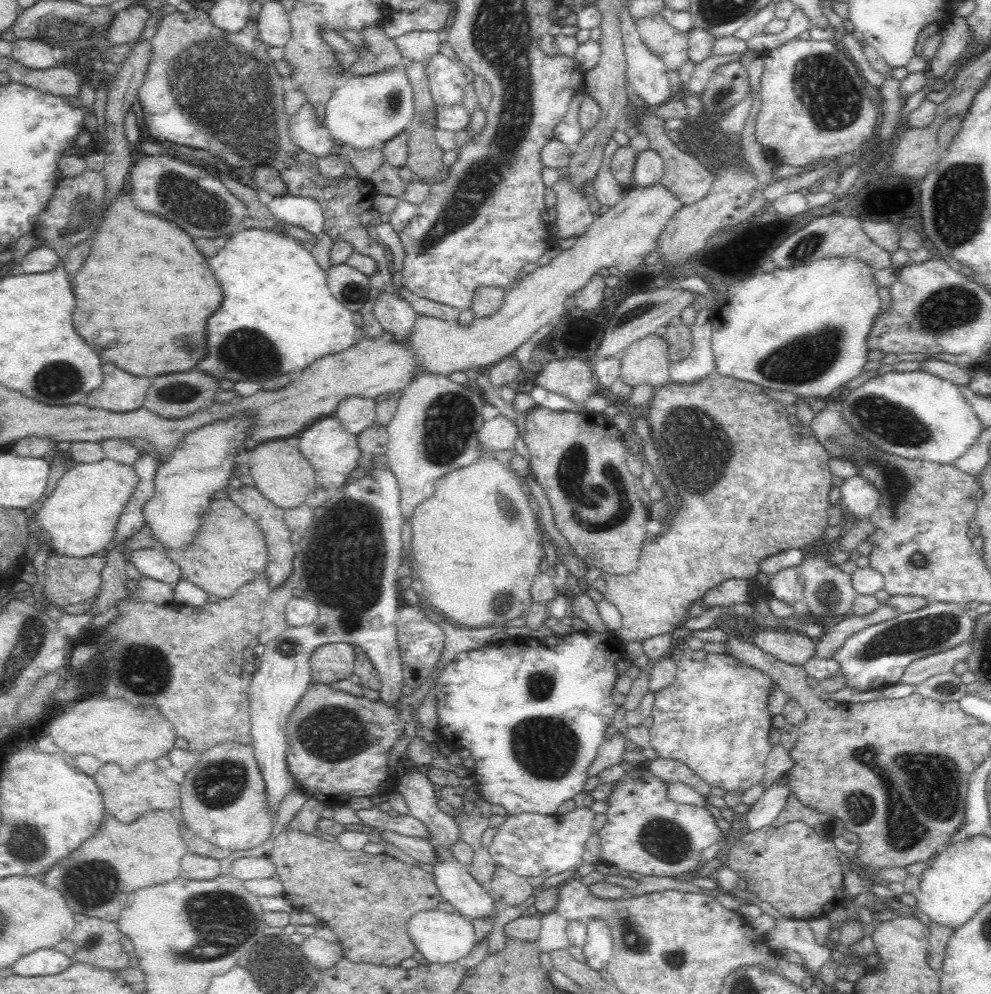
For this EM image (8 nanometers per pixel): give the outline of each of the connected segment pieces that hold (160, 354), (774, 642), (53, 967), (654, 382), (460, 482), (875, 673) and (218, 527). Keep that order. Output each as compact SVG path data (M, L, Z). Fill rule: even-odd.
M125 186L124 190L112 201L112 206L108 208L106 216L99 223L99 227L91 242L90 254L87 256L86 260L88 260L88 262L84 261L84 264L80 266L80 270L74 274L76 312L74 312L74 316L72 316L72 322L73 325L76 326L76 332L100 354L102 363L114 362L118 368L122 368L122 370L126 370L126 372L134 376L149 378L160 376L160 374L168 374L170 372L175 373L194 370L194 366L196 366L196 364L202 360L202 356L204 356L204 352L202 352L204 346L202 346L202 344L204 344L206 320L208 320L208 316L212 316L212 312L222 304L223 292L219 282L216 282L214 274L210 272L206 258L196 250L192 236L186 234L182 228L176 228L176 224L174 223L168 221L158 222L158 218L154 218L150 212L139 210L131 199L130 189ZM100 332L108 332L108 334L112 332L106 346L104 346L104 344L98 344L98 342L104 342L104 338L108 336L108 334L100 334ZM196 338L198 338L198 342L202 342L202 344L200 344L200 352L198 352L198 354L196 354L196 352L186 352L186 346L188 346L192 340L196 340Z
M764 629L754 634L754 644L786 664L802 665L813 656L815 639L797 631Z
M42 948L19 958L12 966L12 972L20 976L46 976L56 974L69 967L75 960L55 948Z
M660 332L636 340L622 352L619 377L631 388L648 384L656 390L671 382L669 372L667 342Z
M480 457L470 466L464 466L448 472L448 474L435 480L435 491L431 497L420 502L414 509L413 515L410 518L412 528L411 541L411 561L414 565L413 576L421 581L423 594L426 597L427 604L435 609L438 613L452 620L452 624L463 629L482 629L490 626L502 627L507 621L513 621L523 617L533 604L531 598L531 587L535 576L538 576L539 566L544 555L542 543L548 539L547 533L543 527L538 528L535 514L528 505L528 498L524 496L522 491L521 480L516 474L510 471L506 465L492 457Z
M931 601L930 604L916 609L914 612L904 612L892 620L878 622L878 624L872 624L872 627L856 632L844 640L844 644L834 652L832 659L836 659L840 663L840 674L844 675L848 688L859 691L884 690L898 683L908 664L914 660L969 641L974 628L975 615L972 610L956 603Z
M230 499L211 502L209 511L201 516L200 530L186 548L166 548L164 552L180 568L182 579L220 599L234 596L240 586L265 571L268 563L268 550L261 528Z

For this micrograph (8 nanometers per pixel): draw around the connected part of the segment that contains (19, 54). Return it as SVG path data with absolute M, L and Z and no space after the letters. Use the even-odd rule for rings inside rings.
M15 39L12 46L12 59L31 70L46 70L58 66L52 53L54 46L44 41Z

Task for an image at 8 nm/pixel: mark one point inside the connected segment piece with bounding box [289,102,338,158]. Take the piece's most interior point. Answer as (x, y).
(305, 131)

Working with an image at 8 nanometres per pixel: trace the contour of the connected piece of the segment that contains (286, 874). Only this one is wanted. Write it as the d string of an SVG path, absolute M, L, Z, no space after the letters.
M302 831L280 832L274 846L266 855L276 865L276 878L284 887L283 896L291 901L297 911L310 912L332 929L339 938L344 957L356 963L370 963L384 966L398 966L417 950L407 933L407 924L416 912L436 910L441 896L433 874L422 868L398 861L388 853L371 854L363 850L350 851L338 842L327 842Z

